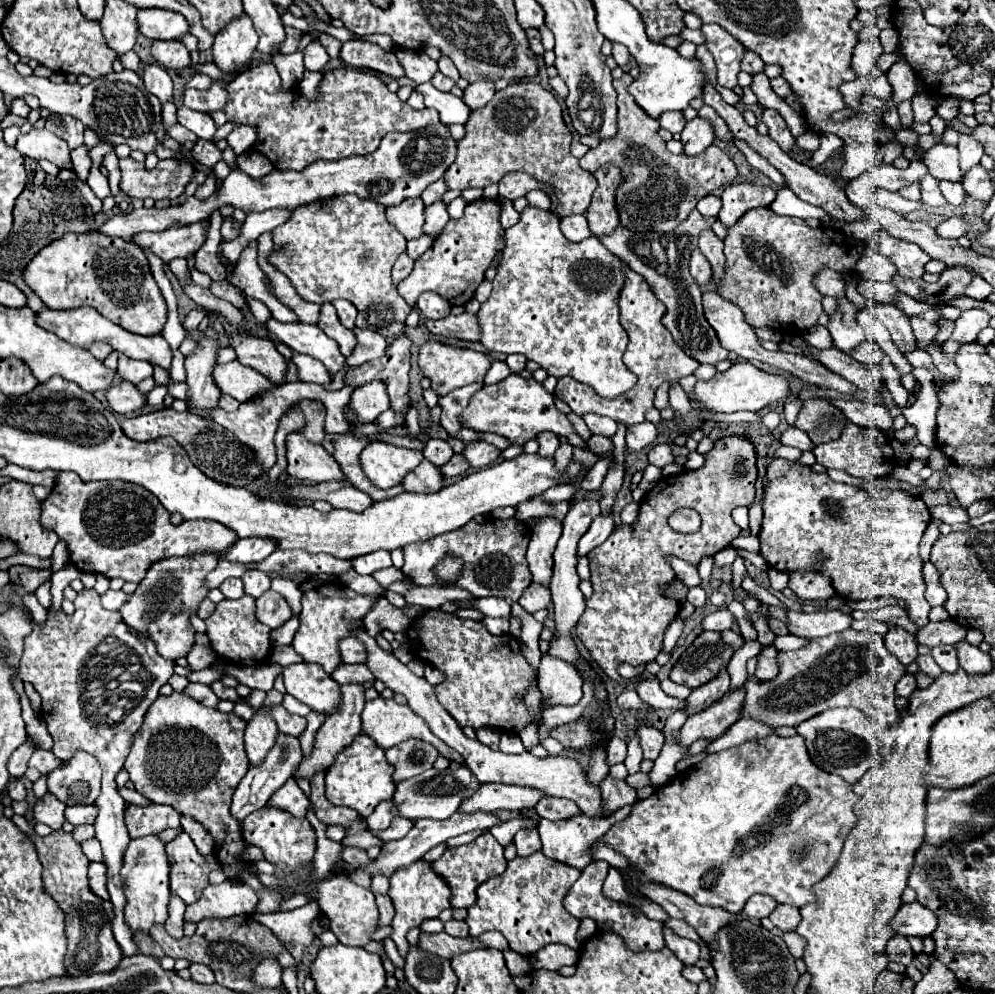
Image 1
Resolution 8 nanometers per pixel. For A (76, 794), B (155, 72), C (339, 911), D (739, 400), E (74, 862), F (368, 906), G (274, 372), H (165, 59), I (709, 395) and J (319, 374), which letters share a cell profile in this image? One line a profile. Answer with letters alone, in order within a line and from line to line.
A
B
C F
D I
E
G
H
J

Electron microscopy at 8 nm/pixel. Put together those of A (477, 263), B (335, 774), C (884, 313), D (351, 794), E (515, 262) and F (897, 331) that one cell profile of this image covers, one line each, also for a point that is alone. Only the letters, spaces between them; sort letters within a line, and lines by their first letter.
A
B D
C F
E

